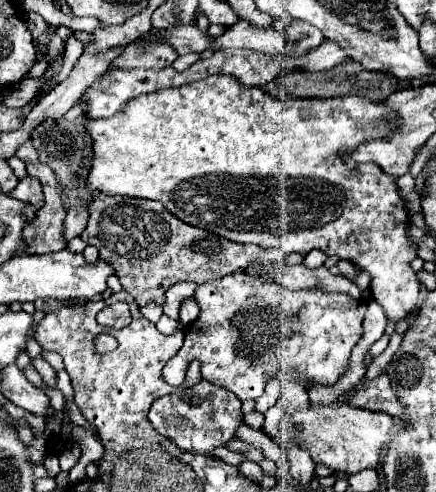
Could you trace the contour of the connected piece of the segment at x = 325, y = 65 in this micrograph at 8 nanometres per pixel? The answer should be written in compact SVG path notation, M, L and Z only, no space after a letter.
M326 39L320 47L312 49L306 55L302 67L306 71L322 71L322 69L332 69L346 61L350 61L350 59L348 59L348 55L345 55L344 50L337 43Z

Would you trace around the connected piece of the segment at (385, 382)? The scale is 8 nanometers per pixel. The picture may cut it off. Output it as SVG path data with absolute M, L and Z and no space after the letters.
M382 375L374 381L368 381L368 383L360 383L358 393L352 399L352 405L366 407L366 409L380 411L380 413L388 413L388 415L398 417L400 421L408 423L408 415L404 413L404 405L398 401L398 395L390 387L388 375Z

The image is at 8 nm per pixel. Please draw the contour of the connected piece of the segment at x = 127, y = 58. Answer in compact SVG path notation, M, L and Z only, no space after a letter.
M138 43L130 45L122 51L120 57L116 57L110 65L110 69L128 69L128 67L144 67L144 69L162 69L174 63L178 55L174 55L172 47L158 45L158 43Z

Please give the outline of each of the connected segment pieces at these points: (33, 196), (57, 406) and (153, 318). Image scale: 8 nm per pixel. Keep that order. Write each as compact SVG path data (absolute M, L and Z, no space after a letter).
M24 177L18 181L18 185L14 187L14 191L10 193L14 199L22 199L26 203L32 203L32 207L28 207L26 215L28 215L28 221L34 219L34 213L44 205L44 193L42 193L42 183L38 179L30 179L30 177Z
M45 383L40 387L48 397L50 397L50 403L52 404L52 407L56 411L62 411L63 404L64 404L64 396L62 392L58 389L50 389Z
M149 303L146 306L140 307L140 311L145 318L156 324L163 315L163 309L155 303Z

